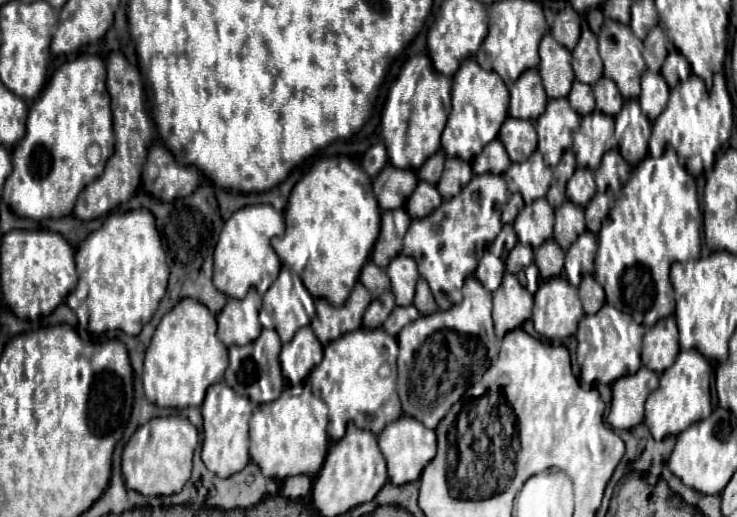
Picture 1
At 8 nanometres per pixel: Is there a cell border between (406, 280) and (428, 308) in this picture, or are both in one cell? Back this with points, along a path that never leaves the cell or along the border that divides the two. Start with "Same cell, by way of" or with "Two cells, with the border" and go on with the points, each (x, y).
Two cells, with the border (413, 305), (416, 286), (419, 277)

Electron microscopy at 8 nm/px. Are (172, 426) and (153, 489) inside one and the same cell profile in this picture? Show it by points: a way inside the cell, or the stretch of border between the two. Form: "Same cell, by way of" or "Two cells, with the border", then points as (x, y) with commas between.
Same cell, by way of (153, 447)

